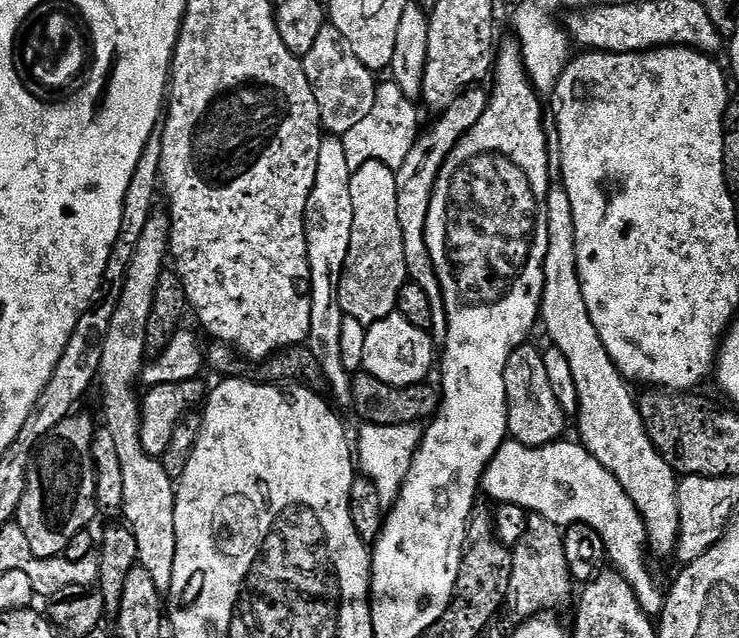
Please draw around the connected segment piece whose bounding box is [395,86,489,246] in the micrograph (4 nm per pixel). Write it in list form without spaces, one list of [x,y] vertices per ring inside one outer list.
[[[473,86],[458,98],[454,98],[454,102],[450,102],[450,106],[437,115],[440,117],[429,126],[428,132],[424,130],[419,133],[410,154],[407,155],[401,168],[395,171],[398,186],[398,222],[402,226],[405,245],[412,246],[415,240],[423,241],[430,198],[434,194],[438,174],[446,158],[454,150],[454,146],[458,146],[460,139],[477,124],[478,118],[486,114],[489,93],[485,89],[483,92],[482,89],[483,87]]]

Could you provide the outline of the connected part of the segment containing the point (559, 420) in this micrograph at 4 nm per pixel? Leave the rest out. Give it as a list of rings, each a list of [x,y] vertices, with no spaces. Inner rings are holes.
[[[525,342],[510,354],[504,371],[506,402],[508,403],[508,435],[513,441],[528,447],[546,447],[559,441],[565,434],[566,415],[550,388],[550,381],[543,366],[543,354],[535,343]]]

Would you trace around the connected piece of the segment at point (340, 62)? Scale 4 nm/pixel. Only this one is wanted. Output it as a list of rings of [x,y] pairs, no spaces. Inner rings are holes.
[[[326,26],[318,34],[310,54],[302,57],[304,73],[318,102],[320,123],[325,133],[342,137],[353,129],[374,107],[377,77],[349,50],[337,28]]]

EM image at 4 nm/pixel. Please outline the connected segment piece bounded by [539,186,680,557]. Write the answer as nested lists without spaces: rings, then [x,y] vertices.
[[[563,186],[549,187],[546,211],[548,213],[548,249],[544,259],[544,293],[540,299],[539,319],[542,321],[543,331],[553,339],[553,346],[562,350],[567,361],[570,362],[574,386],[577,387],[578,419],[580,418],[579,443],[584,445],[590,454],[617,478],[625,488],[626,494],[633,500],[648,532],[647,547],[651,555],[653,552],[656,556],[671,557],[676,551],[680,533],[680,515],[676,497],[677,473],[673,472],[671,466],[652,447],[640,417],[637,401],[634,396],[632,400],[631,394],[628,393],[629,385],[614,366],[610,354],[606,354],[606,346],[602,346],[602,338],[598,338],[598,330],[594,330],[594,322],[590,322],[590,310],[586,310],[586,298],[582,298],[582,286],[576,265],[574,214],[567,189]]]

